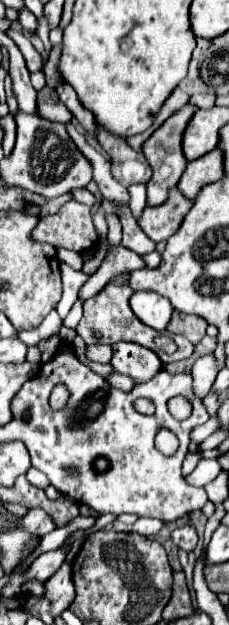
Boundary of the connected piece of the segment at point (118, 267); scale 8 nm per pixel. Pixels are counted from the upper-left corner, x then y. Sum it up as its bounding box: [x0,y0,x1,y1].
[78,215,144,299]

